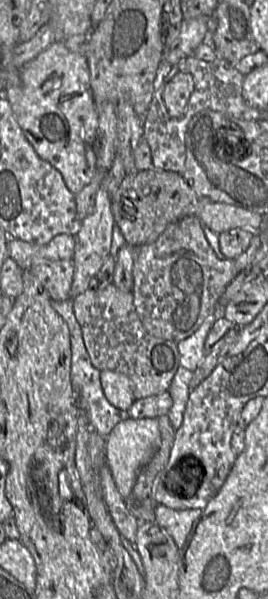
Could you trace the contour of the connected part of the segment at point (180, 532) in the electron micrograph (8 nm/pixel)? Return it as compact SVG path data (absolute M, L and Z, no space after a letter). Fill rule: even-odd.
M157 505L154 522L172 537L181 550L201 512L200 509L174 510L164 505Z

